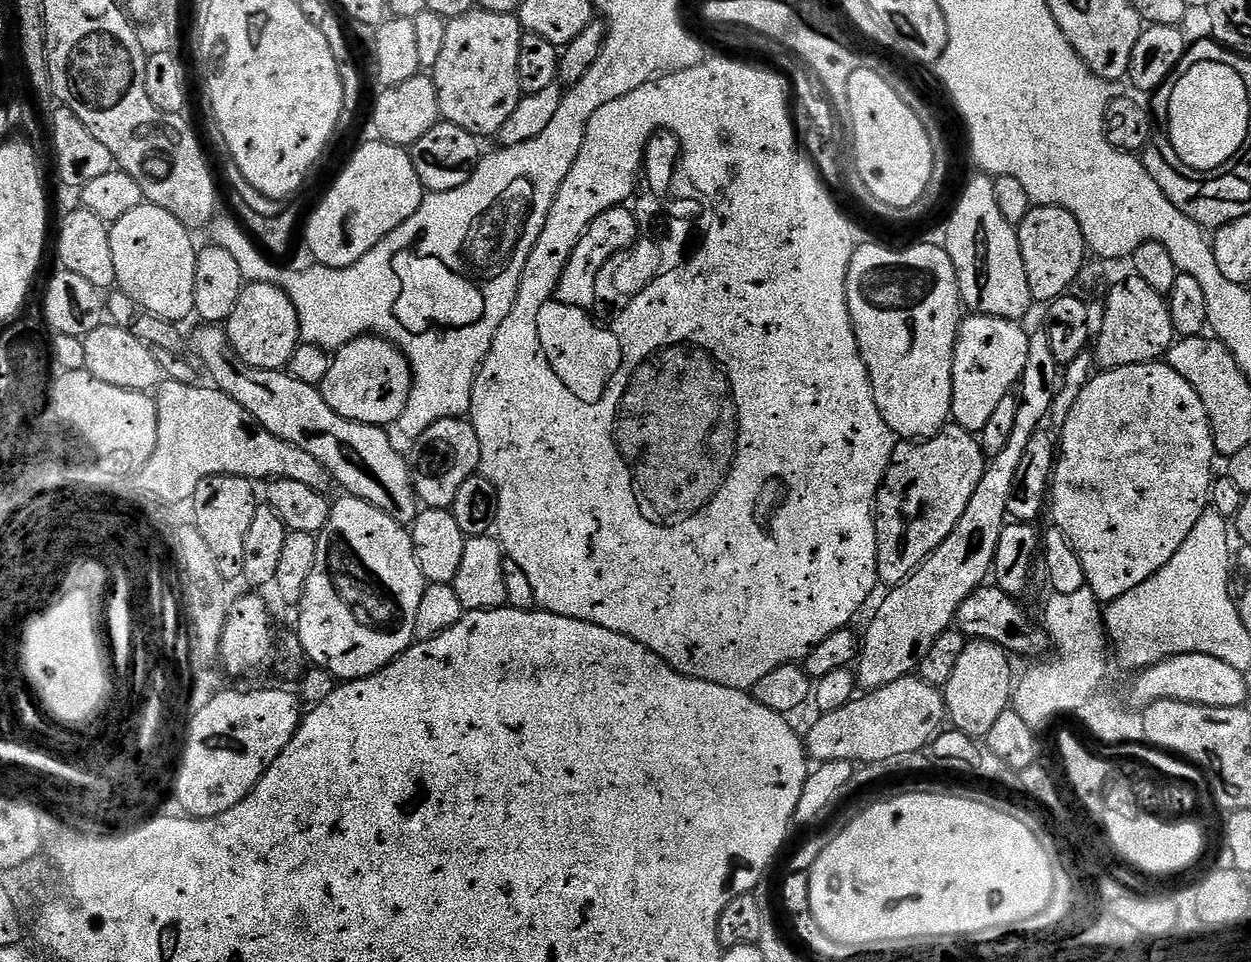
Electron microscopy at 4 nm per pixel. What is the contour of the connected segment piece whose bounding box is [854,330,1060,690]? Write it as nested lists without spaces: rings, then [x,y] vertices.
[[[1033,331],[1028,340],[1030,351],[1018,386],[1018,415],[1014,420],[1013,433],[1005,449],[987,461],[982,482],[978,482],[978,490],[974,490],[974,498],[970,498],[970,506],[966,506],[966,514],[958,518],[958,526],[954,526],[950,538],[930,554],[928,561],[909,580],[902,581],[887,593],[889,596],[873,614],[868,629],[862,632],[860,654],[854,665],[856,682],[861,689],[890,686],[890,682],[913,675],[922,658],[926,658],[930,646],[934,646],[935,640],[953,627],[958,606],[962,606],[974,590],[985,587],[987,580],[984,579],[993,575],[992,563],[996,560],[998,538],[1002,538],[1004,525],[1010,520],[1008,507],[1018,466],[1030,438],[1051,415],[1060,385],[1060,365],[1051,353],[1047,331]]]

